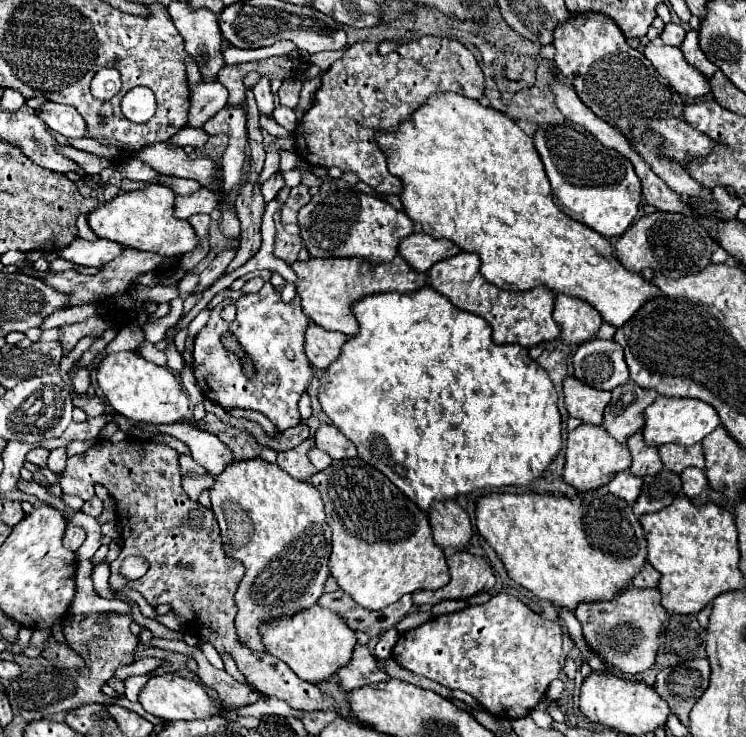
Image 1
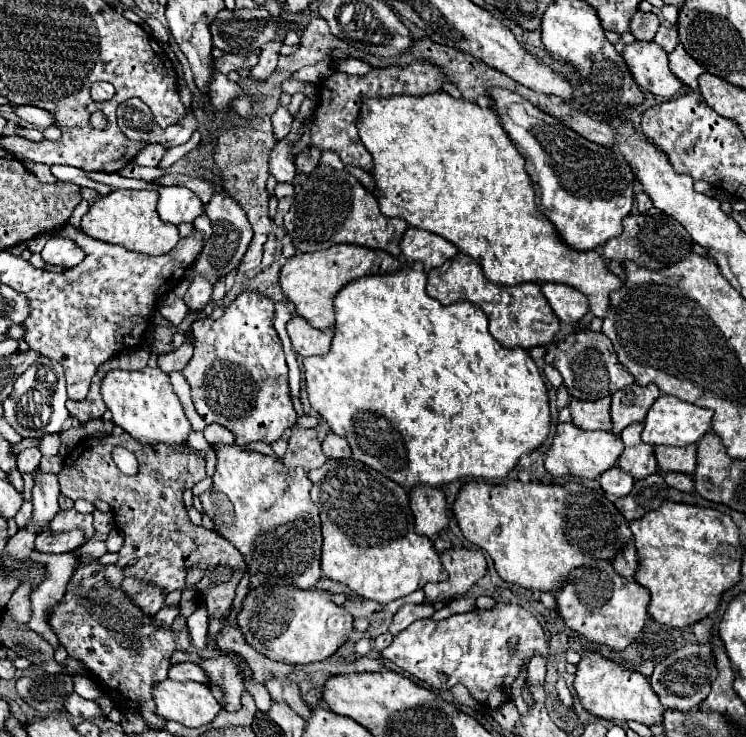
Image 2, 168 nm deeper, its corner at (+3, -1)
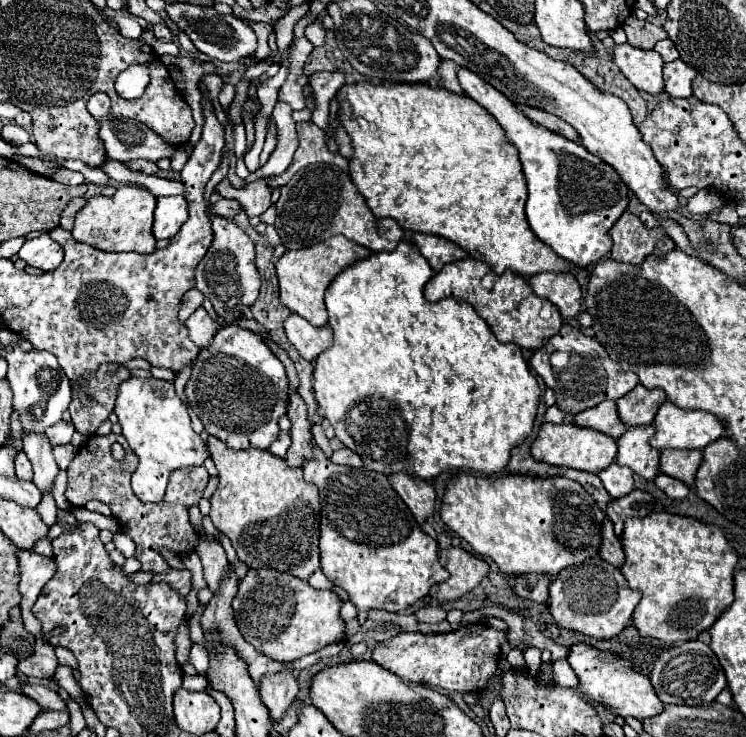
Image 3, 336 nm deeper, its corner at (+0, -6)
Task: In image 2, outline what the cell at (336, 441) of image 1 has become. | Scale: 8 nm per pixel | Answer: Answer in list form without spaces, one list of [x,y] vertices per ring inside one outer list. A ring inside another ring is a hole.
[[[328,433],[326,439],[322,441],[322,449],[324,449],[324,455],[330,457],[330,459],[342,459],[342,457],[352,457],[352,451],[350,451],[350,445],[344,437],[338,437],[334,433]]]

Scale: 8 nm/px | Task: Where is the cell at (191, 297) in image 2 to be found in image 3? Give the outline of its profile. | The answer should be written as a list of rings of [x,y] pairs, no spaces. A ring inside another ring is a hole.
[[[199,306],[185,322],[187,330],[189,330],[189,338],[191,342],[195,342],[199,348],[207,348],[211,344],[211,338],[215,336],[215,320],[211,320],[211,316],[207,314],[207,310],[203,306]]]

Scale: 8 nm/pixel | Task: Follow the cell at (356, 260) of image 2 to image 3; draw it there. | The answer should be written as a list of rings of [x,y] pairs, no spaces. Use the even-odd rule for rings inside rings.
[[[335,236],[329,238],[321,244],[315,244],[311,248],[303,250],[287,250],[279,262],[275,264],[277,268],[277,278],[279,278],[279,300],[285,304],[289,310],[295,314],[303,316],[309,320],[309,324],[321,328],[327,324],[327,308],[325,308],[325,290],[329,284],[335,280],[337,272],[341,274],[345,268],[355,264],[357,260],[369,258],[373,252],[347,240],[345,236]]]

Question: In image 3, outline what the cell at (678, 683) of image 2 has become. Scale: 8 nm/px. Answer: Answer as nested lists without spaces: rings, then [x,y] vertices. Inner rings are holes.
[[[689,640],[665,650],[653,666],[651,682],[663,704],[685,704],[685,706],[709,704],[727,686],[727,678],[717,656],[707,644],[699,640],[693,640],[693,642]]]

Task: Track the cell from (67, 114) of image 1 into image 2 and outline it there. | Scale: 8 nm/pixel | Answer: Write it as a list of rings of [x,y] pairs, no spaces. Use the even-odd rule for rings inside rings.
[[[24,105],[24,107],[14,109],[14,113],[16,113],[24,123],[28,123],[28,125],[40,129],[40,131],[54,125],[54,117],[52,117],[48,111],[38,109],[38,107],[28,107],[28,105]]]

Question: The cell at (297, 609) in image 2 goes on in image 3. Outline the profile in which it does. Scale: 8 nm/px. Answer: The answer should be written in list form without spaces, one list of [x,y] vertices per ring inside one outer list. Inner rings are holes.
[[[249,570],[239,582],[233,610],[243,638],[253,644],[257,652],[285,664],[313,654],[327,644],[341,642],[345,636],[345,622],[339,616],[341,600],[335,592],[315,590],[299,578],[273,570]]]

